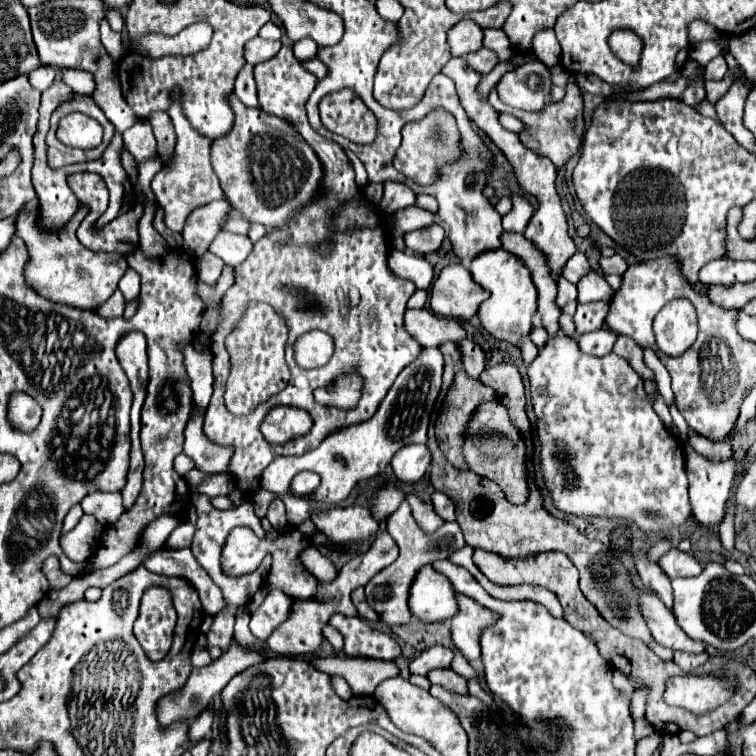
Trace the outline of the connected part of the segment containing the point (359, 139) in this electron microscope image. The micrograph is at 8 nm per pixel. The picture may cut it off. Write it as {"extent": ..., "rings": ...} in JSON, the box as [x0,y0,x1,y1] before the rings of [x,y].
{"extent":[322,88,377,144],"rings":[[[344,88],[344,106],[334,106],[334,116],[322,116],[322,124],[356,144],[370,144],[377,134],[374,112],[352,88]]]}

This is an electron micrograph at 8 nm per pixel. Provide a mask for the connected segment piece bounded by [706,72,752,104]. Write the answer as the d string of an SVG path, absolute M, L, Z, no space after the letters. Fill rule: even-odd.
M728 72L726 78L724 78L724 80L718 80L718 82L706 80L706 94L708 94L708 100L710 100L712 104L718 102L718 100L724 96L724 92L728 92L728 84L732 84L732 76L740 76L748 86L752 86L752 82L750 82L742 72Z

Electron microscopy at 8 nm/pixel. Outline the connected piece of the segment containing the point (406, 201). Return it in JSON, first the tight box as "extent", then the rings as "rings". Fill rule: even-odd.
{"extent":[379,182,416,217],"rings":[[[396,182],[384,183],[383,196],[379,203],[380,212],[383,214],[381,215],[382,217],[388,217],[384,216],[384,211],[393,210],[394,208],[405,208],[415,204],[416,194],[406,184],[396,184]]]}

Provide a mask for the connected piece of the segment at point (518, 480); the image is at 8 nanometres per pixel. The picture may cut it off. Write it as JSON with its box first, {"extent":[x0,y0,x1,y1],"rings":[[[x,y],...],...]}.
{"extent":[464,402,528,504],"rings":[[[484,402],[480,410],[474,412],[464,438],[464,456],[470,470],[482,478],[494,480],[510,502],[524,504],[528,500],[524,438],[520,430],[510,422],[508,410],[500,402]]]}

